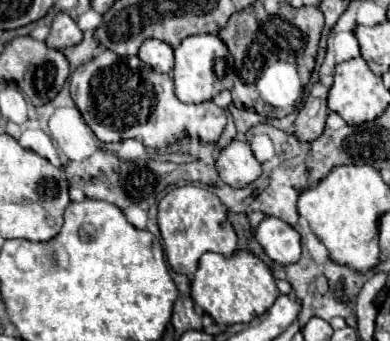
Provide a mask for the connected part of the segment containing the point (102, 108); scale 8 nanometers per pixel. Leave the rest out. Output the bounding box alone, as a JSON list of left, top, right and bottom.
[70,50,226,150]

